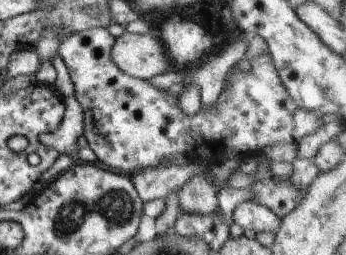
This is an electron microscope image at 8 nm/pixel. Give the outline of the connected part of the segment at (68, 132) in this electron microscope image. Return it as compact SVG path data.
M75 95L63 98L63 104L65 109L58 129L47 134L43 142L59 154L70 153L72 159L78 160L77 154L80 150L76 145L76 139L83 131L83 109Z

